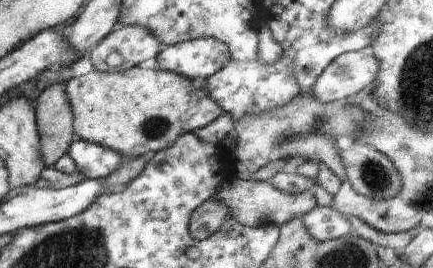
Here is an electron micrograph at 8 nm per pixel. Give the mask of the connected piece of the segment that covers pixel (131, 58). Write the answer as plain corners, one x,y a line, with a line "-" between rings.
123,26
105,37
100,45
91,52
90,61
100,72
122,72
139,66
146,59
155,59
163,45
143,26

